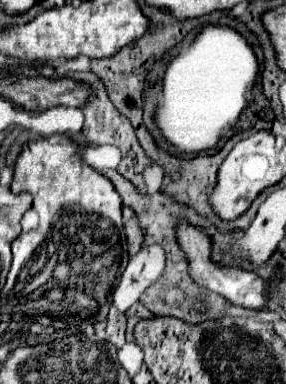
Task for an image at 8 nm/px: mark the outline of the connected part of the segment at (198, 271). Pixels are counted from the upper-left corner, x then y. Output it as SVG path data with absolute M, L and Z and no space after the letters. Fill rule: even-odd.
M181 224L177 228L177 238L179 238L179 244L189 258L189 270L191 270L193 280L197 280L207 290L225 296L235 306L257 310L265 304L265 292L269 292L269 284L265 280L261 280L255 272L245 272L241 268L223 268L219 264L213 264L209 258L211 256L211 242L199 228L193 228L189 224Z

